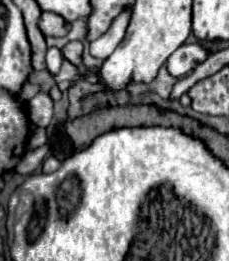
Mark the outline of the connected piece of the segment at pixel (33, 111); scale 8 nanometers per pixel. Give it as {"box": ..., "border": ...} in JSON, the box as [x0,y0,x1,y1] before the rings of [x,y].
{"box":[29,92,54,128],"border":[[[39,92],[29,102],[29,119],[40,128],[46,128],[53,116],[54,102],[50,95]]]}

